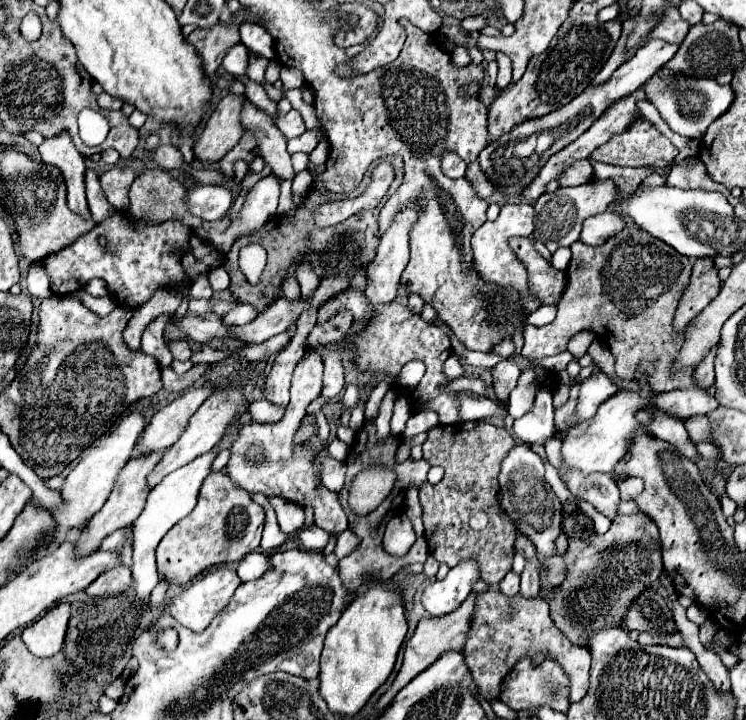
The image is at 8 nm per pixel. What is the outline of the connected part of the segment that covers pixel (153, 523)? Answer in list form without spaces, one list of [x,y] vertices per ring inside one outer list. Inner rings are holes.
[[[209,451],[201,457],[197,457],[195,461],[187,463],[185,467],[169,473],[147,497],[147,505],[143,509],[143,513],[137,517],[137,521],[133,523],[133,581],[135,581],[135,591],[137,597],[141,601],[147,601],[153,587],[159,583],[157,577],[157,565],[155,565],[155,547],[159,545],[159,541],[165,537],[165,533],[183,517],[187,517],[191,513],[191,509],[197,503],[197,495],[199,489],[203,485],[203,479],[211,473],[211,463],[215,459],[215,451]]]

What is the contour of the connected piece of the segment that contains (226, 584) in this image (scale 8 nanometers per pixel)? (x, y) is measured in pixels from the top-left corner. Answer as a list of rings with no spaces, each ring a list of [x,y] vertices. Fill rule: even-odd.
[[[221,567],[221,569],[211,569],[205,575],[201,575],[199,579],[195,579],[191,585],[187,585],[171,603],[169,603],[169,611],[171,615],[185,627],[189,627],[193,633],[201,633],[207,629],[209,621],[229,603],[229,599],[233,597],[235,589],[239,587],[241,579],[237,577],[235,569],[231,567]]]

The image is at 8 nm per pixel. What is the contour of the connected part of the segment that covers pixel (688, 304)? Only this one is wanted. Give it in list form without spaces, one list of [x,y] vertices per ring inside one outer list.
[[[697,259],[693,265],[693,273],[689,279],[687,289],[683,291],[683,297],[679,301],[679,307],[675,311],[675,331],[681,333],[687,323],[701,313],[705,305],[709,305],[721,289],[721,281],[717,277],[717,269],[711,259]]]

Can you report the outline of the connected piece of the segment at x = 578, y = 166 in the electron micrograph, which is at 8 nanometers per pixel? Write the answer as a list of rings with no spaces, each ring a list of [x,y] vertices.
[[[575,161],[561,177],[559,177],[559,183],[563,187],[569,187],[569,185],[583,185],[583,183],[589,183],[593,181],[593,169],[591,169],[591,163],[589,161]]]

